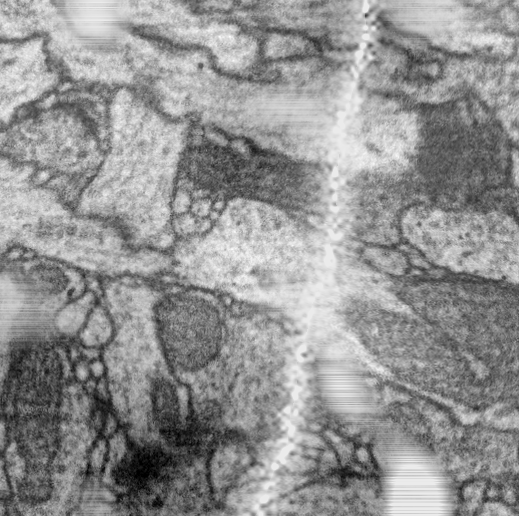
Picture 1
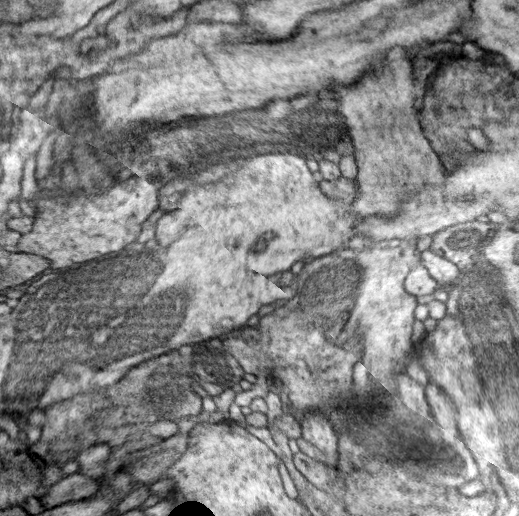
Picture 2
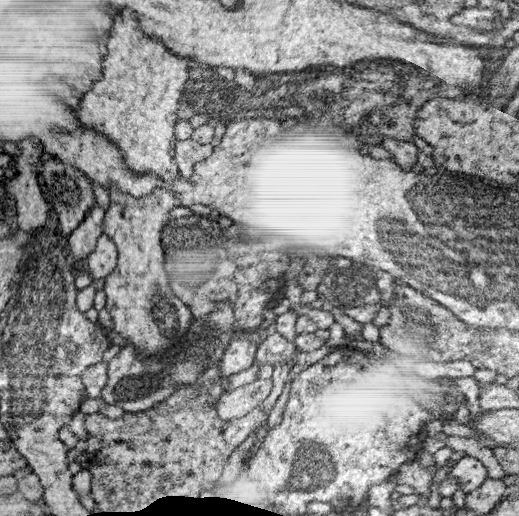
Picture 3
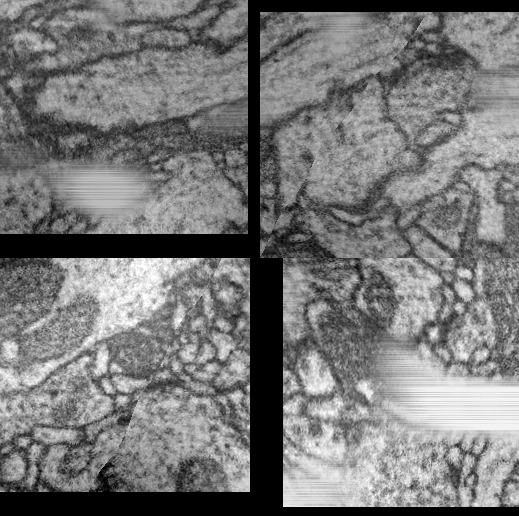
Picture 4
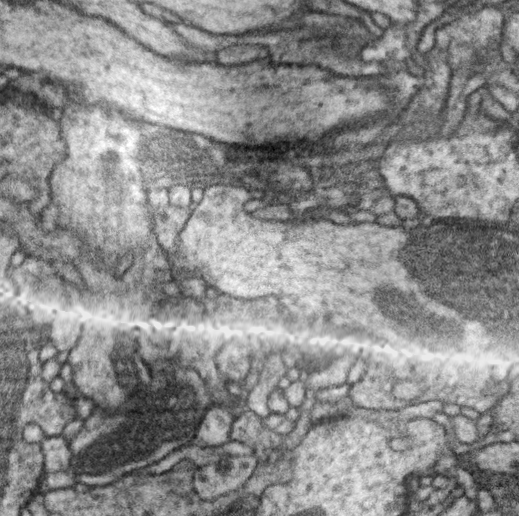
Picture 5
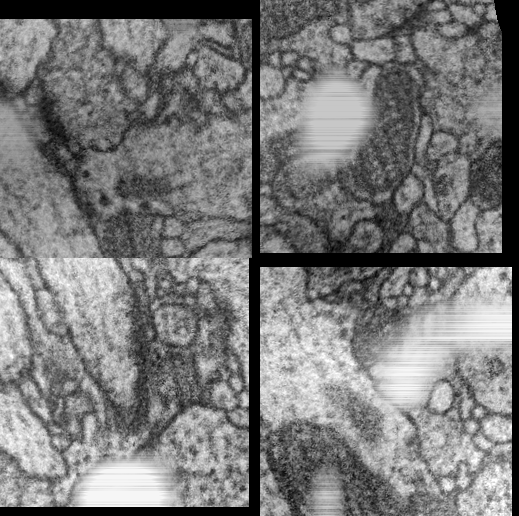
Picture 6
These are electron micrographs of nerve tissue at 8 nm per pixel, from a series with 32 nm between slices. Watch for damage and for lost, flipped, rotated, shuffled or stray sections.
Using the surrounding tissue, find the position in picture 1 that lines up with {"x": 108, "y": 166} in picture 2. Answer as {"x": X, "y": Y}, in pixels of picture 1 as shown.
{"x": 439, "y": 181}

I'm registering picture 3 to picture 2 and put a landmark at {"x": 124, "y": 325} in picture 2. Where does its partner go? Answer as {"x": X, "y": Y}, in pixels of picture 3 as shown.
{"x": 447, "y": 260}

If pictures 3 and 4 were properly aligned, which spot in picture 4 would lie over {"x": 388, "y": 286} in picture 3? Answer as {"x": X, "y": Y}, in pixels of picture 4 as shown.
{"x": 99, "y": 358}

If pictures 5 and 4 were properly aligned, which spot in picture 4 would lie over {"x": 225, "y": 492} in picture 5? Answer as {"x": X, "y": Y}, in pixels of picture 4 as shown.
{"x": 319, "y": 459}

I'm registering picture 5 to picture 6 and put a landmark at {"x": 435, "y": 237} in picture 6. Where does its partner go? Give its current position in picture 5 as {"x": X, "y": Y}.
{"x": 266, "y": 439}

